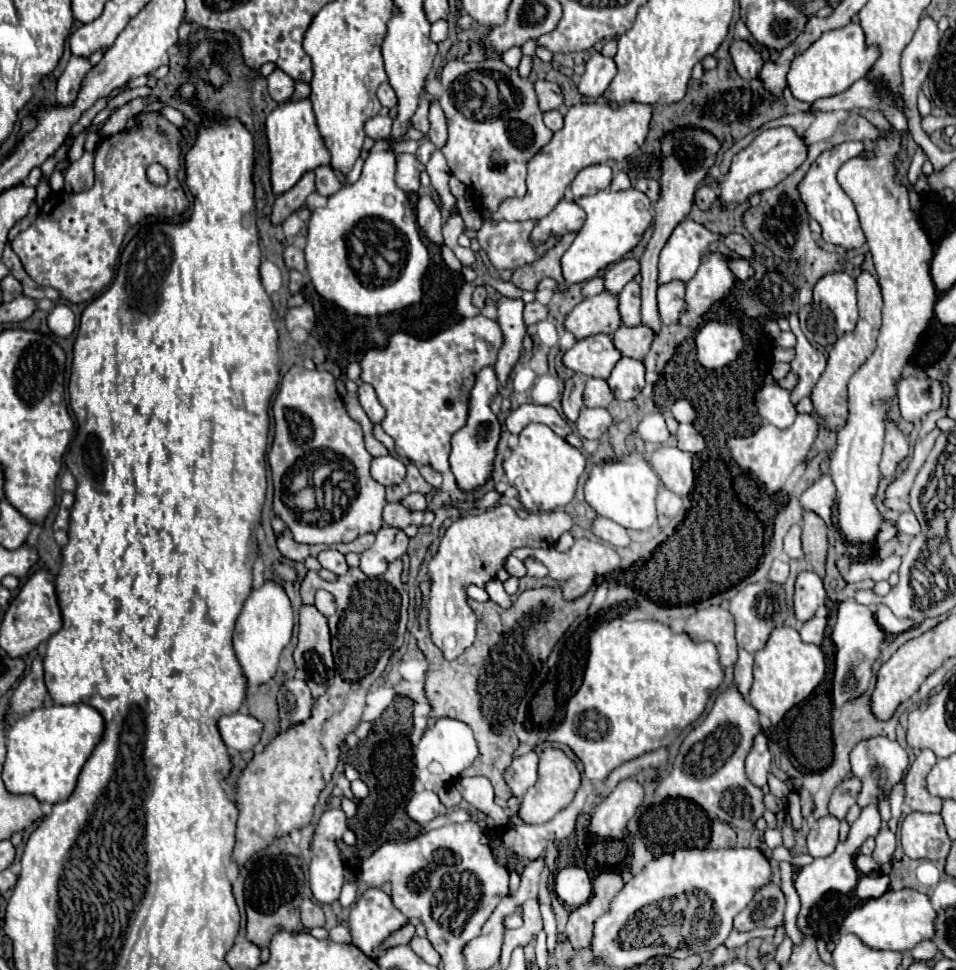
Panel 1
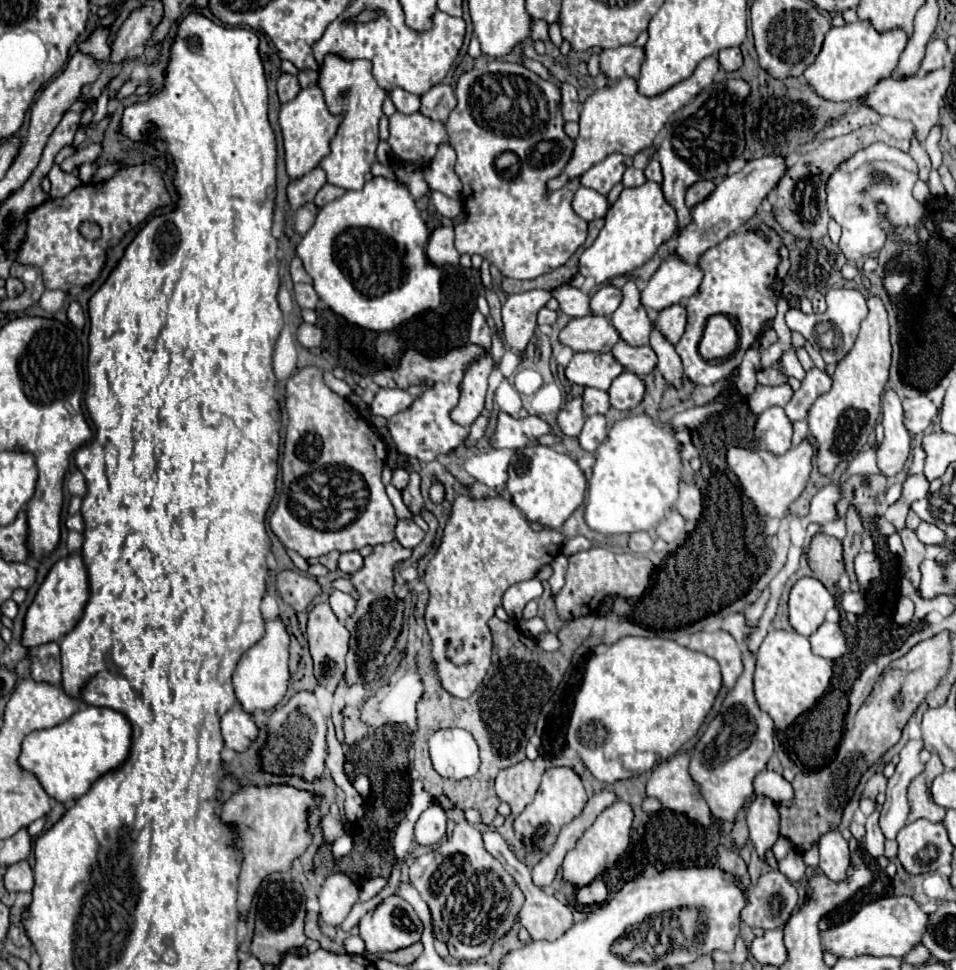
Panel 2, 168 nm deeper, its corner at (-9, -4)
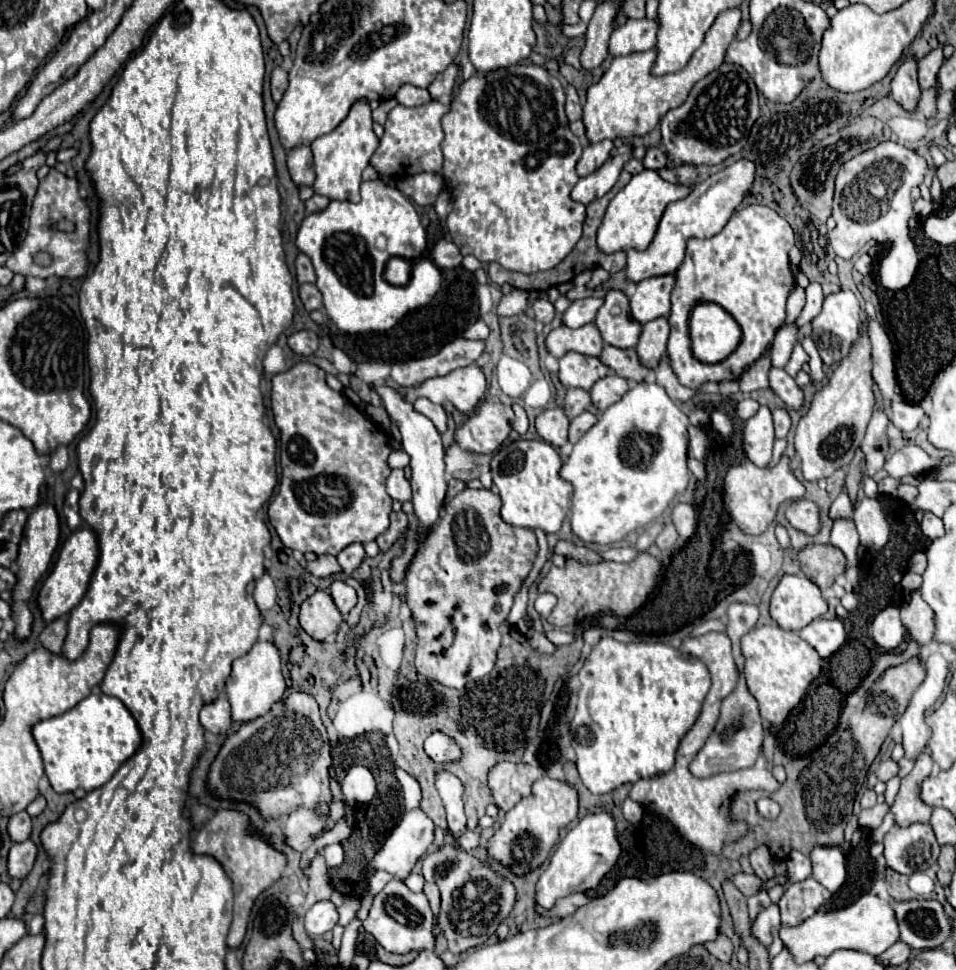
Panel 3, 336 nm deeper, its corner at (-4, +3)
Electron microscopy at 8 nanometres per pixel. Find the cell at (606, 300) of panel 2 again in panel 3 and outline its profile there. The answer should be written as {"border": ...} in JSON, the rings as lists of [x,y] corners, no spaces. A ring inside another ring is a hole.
{"border":[[[588,297],[588,299],[578,299],[574,301],[564,313],[562,313],[562,323],[566,327],[572,327],[572,329],[578,329],[586,323],[592,323],[600,305],[604,301],[600,297]]]}

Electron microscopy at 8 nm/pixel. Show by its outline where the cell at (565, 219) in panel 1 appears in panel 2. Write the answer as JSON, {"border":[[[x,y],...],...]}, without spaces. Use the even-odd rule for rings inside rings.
{"border":[[[579,188],[573,196],[573,202],[571,202],[573,210],[577,212],[577,216],[585,218],[585,222],[591,222],[591,220],[599,220],[607,214],[607,208],[609,208],[609,202],[605,196],[601,196],[599,192],[591,190],[591,188]]]}

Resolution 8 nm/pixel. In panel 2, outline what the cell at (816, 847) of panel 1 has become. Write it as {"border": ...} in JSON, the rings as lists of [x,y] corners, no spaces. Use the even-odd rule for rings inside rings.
{"border":[[[831,830],[819,838],[819,870],[831,880],[839,882],[845,878],[849,866],[849,846],[841,832]]]}

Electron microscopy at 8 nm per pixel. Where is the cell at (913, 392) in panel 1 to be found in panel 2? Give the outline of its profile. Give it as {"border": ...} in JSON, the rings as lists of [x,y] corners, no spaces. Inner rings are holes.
{"border":[[[921,390],[917,392],[917,396],[903,400],[903,410],[905,410],[905,426],[911,434],[925,432],[931,426],[933,416],[939,412],[937,404],[929,400],[927,394]]]}

